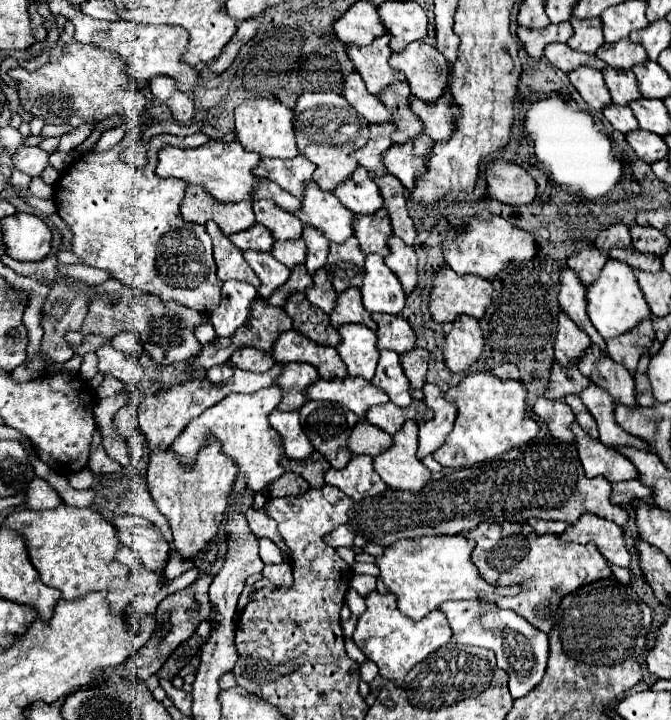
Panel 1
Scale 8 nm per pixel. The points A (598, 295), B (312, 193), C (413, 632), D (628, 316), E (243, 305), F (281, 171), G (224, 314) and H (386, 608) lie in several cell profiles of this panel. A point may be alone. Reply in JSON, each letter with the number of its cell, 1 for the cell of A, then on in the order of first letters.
{"A":1,"B":2,"C":3,"D":1,"E":4,"F":5,"G":4,"H":3}

